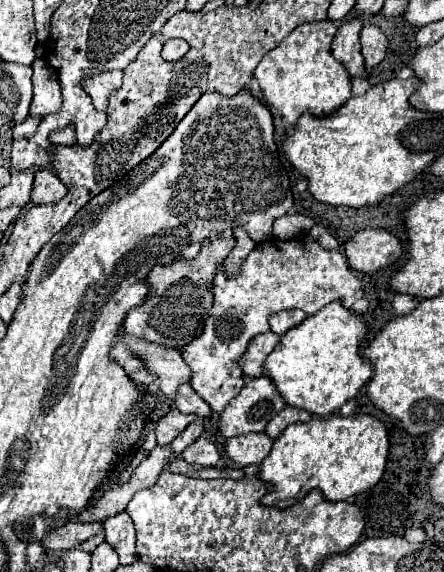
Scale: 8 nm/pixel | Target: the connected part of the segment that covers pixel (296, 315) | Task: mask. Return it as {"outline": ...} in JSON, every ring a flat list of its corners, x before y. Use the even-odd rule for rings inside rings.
{"outline":[[284,310,284,312,270,316,270,328,278,336,284,336,292,326,298,326,306,318,308,318,308,314,304,314,302,310]]}

